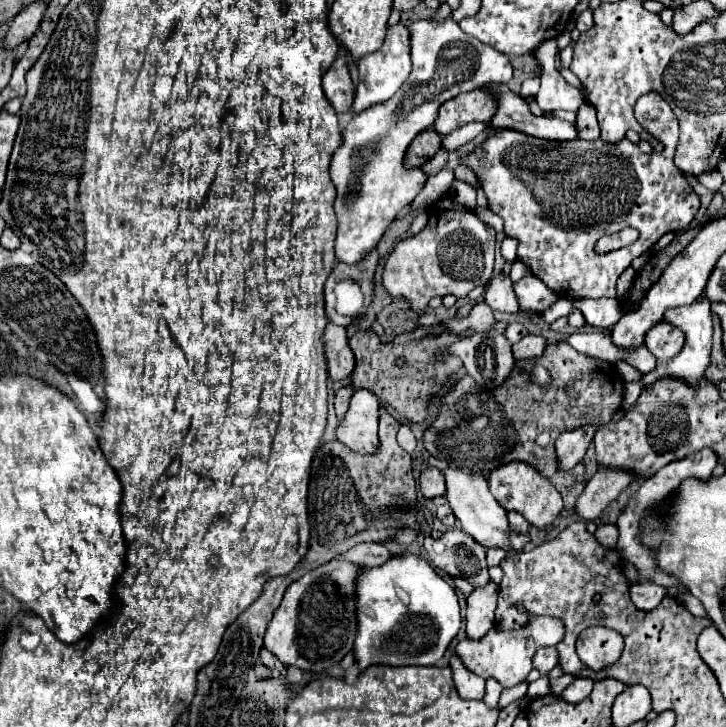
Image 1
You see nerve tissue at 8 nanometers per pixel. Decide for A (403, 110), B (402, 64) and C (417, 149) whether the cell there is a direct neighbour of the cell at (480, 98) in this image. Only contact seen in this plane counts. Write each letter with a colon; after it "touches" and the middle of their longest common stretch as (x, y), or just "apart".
A: touches (450, 98)
B: apart
C: touches (437, 131)

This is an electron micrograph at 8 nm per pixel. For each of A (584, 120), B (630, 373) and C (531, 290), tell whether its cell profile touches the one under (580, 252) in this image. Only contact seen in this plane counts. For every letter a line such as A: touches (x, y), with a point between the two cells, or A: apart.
A: touches (588, 140)
B: apart
C: touches (544, 284)

